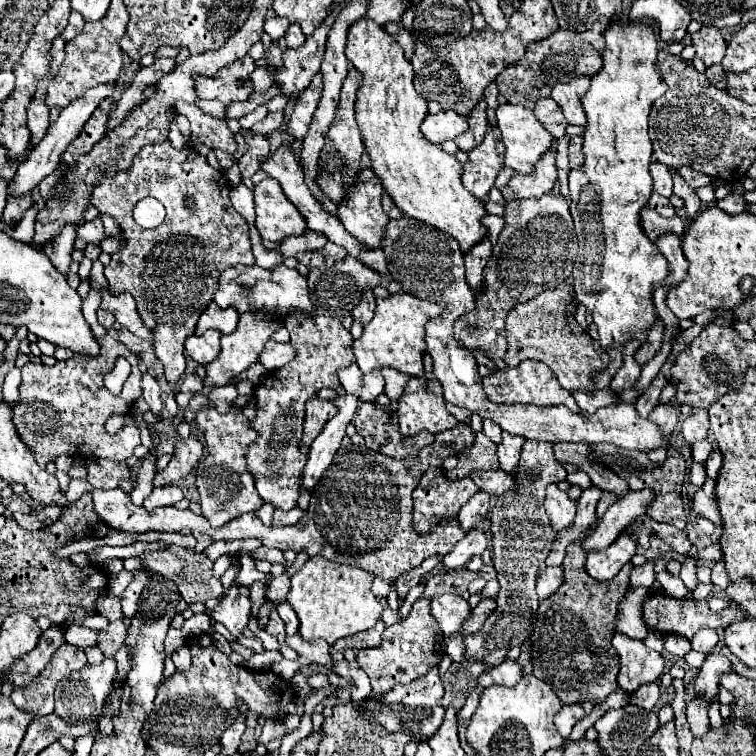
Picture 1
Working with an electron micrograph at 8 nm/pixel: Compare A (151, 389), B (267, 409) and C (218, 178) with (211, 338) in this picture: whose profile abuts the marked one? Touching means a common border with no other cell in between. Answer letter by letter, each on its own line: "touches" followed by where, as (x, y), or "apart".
A: apart
B: apart
C: touches (184, 347)

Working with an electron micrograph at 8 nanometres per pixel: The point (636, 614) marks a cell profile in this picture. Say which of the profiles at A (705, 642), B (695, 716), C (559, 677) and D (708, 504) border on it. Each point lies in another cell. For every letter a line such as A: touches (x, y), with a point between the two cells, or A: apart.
A: apart
B: apart
C: touches (617, 610)
D: apart

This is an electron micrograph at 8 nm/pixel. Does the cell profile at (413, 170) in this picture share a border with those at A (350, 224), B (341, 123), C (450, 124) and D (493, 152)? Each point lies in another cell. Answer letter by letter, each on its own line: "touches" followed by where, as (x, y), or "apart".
A: touches (378, 178)
B: touches (354, 105)
C: touches (424, 135)
D: touches (466, 188)

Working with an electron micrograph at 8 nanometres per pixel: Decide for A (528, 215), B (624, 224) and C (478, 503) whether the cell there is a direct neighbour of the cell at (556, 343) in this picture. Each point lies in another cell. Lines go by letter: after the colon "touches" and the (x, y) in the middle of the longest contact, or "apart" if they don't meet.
A: touches (508, 311)
B: touches (575, 295)
C: apart

